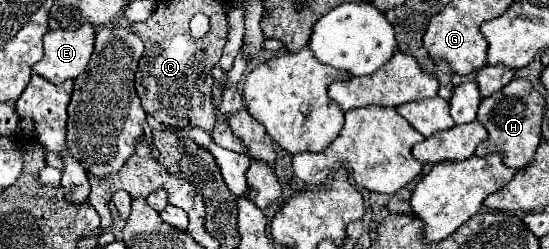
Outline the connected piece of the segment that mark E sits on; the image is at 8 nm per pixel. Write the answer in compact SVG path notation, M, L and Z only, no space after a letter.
M86 23L76 31L48 31L44 35L44 57L32 71L54 85L66 79L76 79L84 73L94 51L94 25Z

